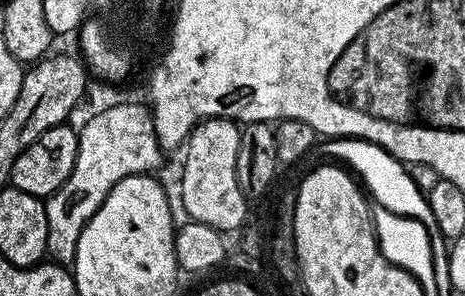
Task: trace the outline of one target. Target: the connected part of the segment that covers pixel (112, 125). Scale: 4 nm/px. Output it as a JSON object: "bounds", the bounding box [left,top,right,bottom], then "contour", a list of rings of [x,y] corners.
{"bounds":[45,100,164,264],"contour":[[[123,100],[115,107],[105,109],[100,115],[93,116],[92,120],[89,120],[88,124],[78,131],[76,164],[72,164],[72,172],[68,176],[68,180],[64,180],[62,187],[45,199],[46,215],[48,216],[47,255],[58,264],[73,263],[80,232],[84,232],[88,220],[92,220],[92,216],[98,211],[100,204],[104,204],[108,192],[112,192],[112,188],[116,188],[116,184],[120,184],[120,180],[124,180],[128,176],[154,172],[154,169],[161,164],[162,157],[164,157],[164,151],[161,144],[158,143],[158,137],[154,131],[154,115],[143,103],[141,106],[138,102]]]}

